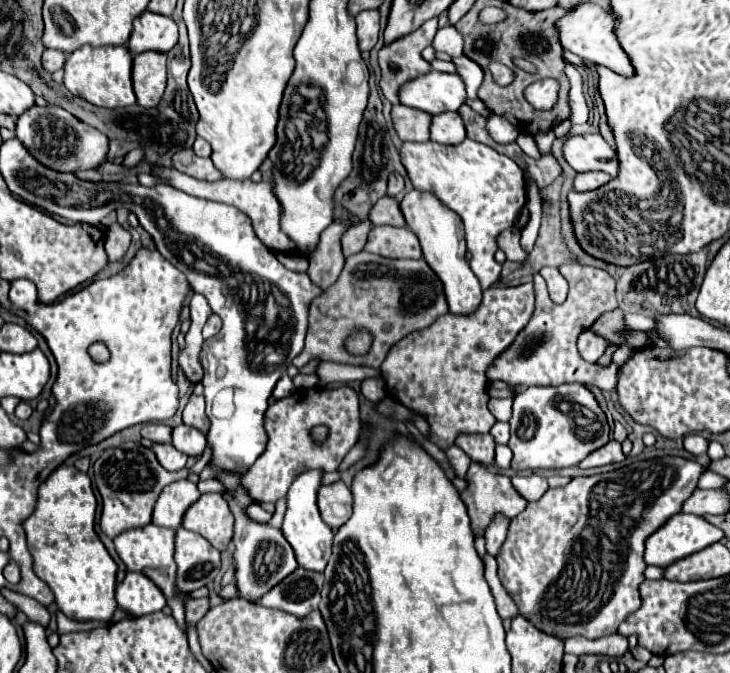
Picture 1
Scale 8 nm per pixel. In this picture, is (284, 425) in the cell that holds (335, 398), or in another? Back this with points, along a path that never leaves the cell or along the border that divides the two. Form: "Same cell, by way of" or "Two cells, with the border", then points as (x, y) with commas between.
Same cell, by way of (300, 410)

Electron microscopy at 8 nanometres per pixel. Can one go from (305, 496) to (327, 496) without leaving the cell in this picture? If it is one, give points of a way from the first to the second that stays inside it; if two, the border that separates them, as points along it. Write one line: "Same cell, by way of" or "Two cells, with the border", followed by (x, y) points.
Two cells, with the border (322, 485), (317, 492), (316, 503), (323, 522), (328, 524), (332, 530)

